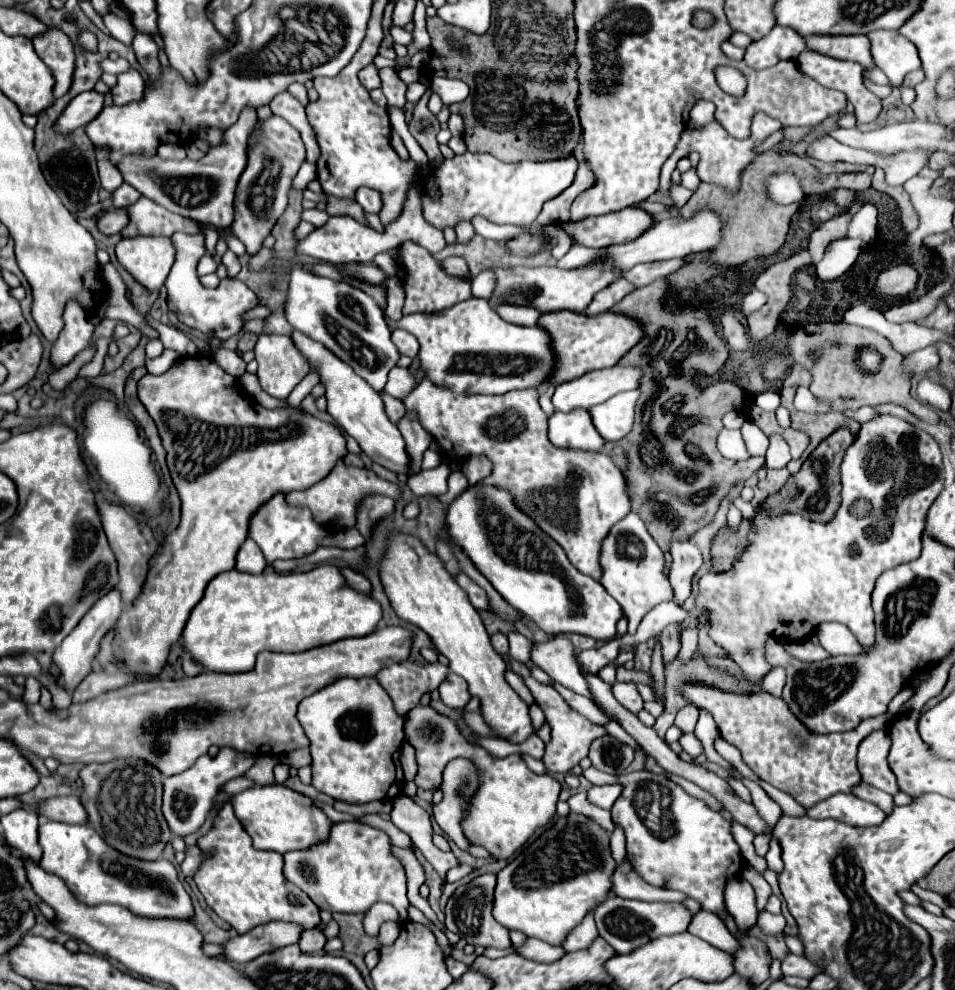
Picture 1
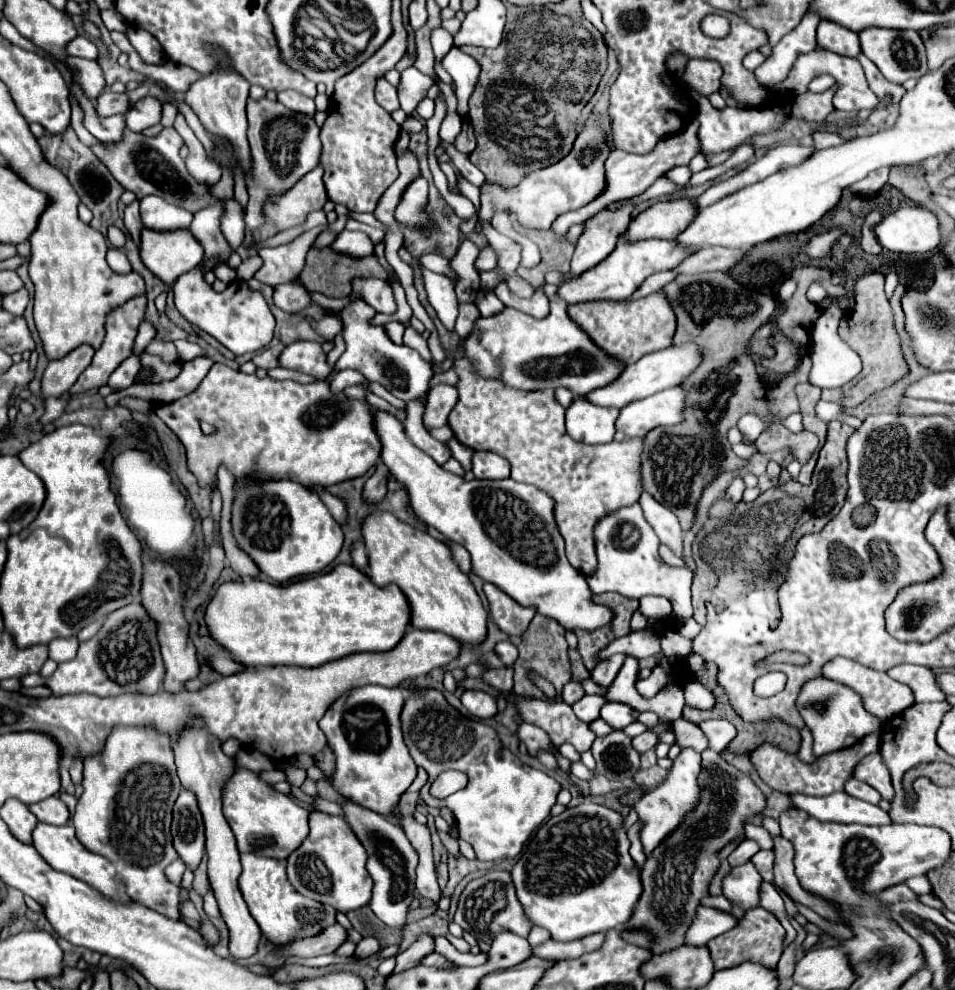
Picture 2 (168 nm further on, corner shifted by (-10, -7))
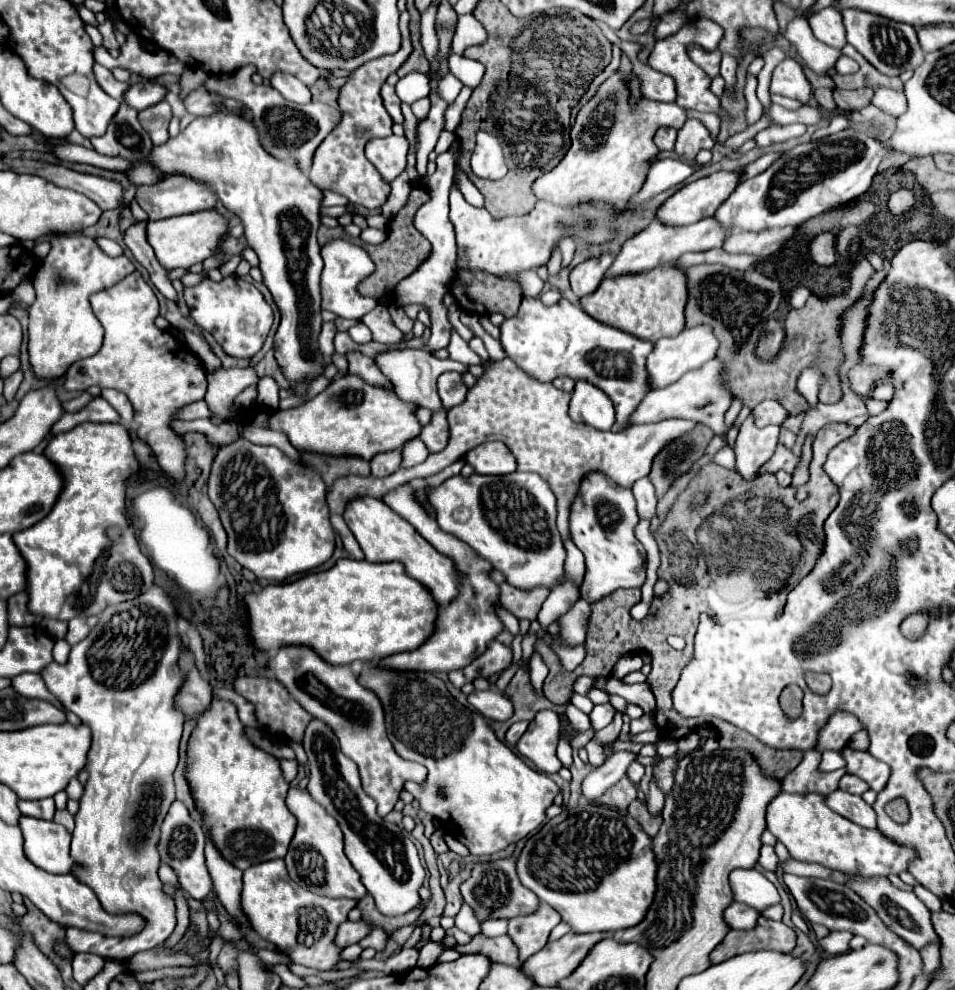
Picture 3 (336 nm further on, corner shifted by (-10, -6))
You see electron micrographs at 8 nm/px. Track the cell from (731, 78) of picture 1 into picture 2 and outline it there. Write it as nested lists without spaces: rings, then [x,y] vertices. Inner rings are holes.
[[[691,59],[685,67],[683,81],[687,85],[691,85],[693,91],[709,97],[711,93],[719,91],[719,87],[721,87],[721,83],[719,83],[721,73],[723,71],[721,71],[719,63],[715,63],[715,61],[703,61],[703,59],[695,61],[695,59]]]

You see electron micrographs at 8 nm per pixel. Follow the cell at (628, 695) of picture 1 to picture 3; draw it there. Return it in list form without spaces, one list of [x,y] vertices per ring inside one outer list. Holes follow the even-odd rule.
[[[599,704],[599,706],[595,706],[595,708],[591,710],[591,714],[589,714],[593,732],[609,726],[609,722],[613,720],[613,714],[615,714],[615,708],[609,706],[609,704]]]

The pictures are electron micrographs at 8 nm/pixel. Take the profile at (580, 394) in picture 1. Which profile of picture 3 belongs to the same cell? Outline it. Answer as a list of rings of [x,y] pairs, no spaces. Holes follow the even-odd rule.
[[[693,326],[693,328],[685,328],[681,334],[673,336],[673,338],[661,338],[655,342],[655,350],[649,354],[647,358],[647,370],[651,372],[651,386],[653,388],[663,388],[669,386],[671,382],[679,380],[685,372],[695,370],[699,366],[703,366],[705,362],[709,362],[711,358],[715,358],[719,348],[719,342],[711,330],[711,326]]]

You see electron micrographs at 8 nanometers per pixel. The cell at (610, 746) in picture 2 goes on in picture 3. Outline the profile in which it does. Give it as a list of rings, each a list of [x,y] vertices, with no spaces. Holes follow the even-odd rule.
[[[615,712],[615,718],[613,718],[613,722],[607,726],[607,728],[603,728],[603,730],[599,730],[597,734],[595,734],[595,738],[599,740],[599,742],[603,742],[603,744],[611,744],[611,742],[615,742],[617,740],[617,736],[619,736],[619,732],[621,732],[621,712]]]

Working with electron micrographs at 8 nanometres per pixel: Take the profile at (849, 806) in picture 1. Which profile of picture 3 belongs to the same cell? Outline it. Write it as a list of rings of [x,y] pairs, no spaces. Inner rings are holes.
[[[835,790],[825,798],[825,802],[833,812],[845,816],[847,820],[851,820],[863,828],[877,826],[875,810],[861,796],[855,796],[855,794],[843,792],[843,790]]]

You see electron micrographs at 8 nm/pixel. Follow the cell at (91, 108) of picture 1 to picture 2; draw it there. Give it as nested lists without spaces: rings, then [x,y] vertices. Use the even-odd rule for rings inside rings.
[[[103,91],[95,99],[95,111],[99,117],[111,117],[117,113],[127,111],[127,95],[125,93],[113,93],[113,91]]]

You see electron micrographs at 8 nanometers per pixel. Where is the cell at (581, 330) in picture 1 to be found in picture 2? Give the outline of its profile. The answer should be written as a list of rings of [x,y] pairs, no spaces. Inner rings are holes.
[[[661,291],[627,303],[575,303],[567,307],[567,315],[593,339],[593,343],[597,343],[605,353],[609,353],[611,359],[619,361],[623,367],[635,363],[649,351],[669,347],[675,333],[675,315]]]

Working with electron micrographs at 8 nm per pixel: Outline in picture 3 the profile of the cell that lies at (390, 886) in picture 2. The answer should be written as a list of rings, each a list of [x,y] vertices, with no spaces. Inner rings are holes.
[[[313,718],[303,734],[303,748],[309,758],[309,794],[339,822],[345,836],[345,854],[353,868],[361,874],[361,882],[375,898],[375,904],[385,916],[399,916],[413,910],[421,898],[419,888],[425,878],[415,844],[409,836],[377,814],[377,804],[361,786],[357,764],[347,758],[337,742],[337,736],[325,722]]]

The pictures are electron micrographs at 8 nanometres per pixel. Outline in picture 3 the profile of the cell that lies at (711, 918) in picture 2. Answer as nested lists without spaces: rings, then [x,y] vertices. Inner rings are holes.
[[[733,902],[727,910],[725,910],[725,922],[733,928],[733,930],[749,930],[757,924],[759,912],[741,904],[741,902]]]

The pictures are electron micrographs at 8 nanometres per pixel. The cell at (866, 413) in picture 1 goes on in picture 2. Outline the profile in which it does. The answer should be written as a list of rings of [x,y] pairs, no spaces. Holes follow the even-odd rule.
[[[819,401],[817,405],[815,405],[815,413],[817,413],[817,417],[821,419],[821,421],[825,421],[825,423],[829,423],[829,421],[843,421],[843,423],[849,423],[851,427],[859,427],[861,425],[861,419],[859,417],[855,417],[855,415],[849,415],[845,409],[843,409],[843,405],[839,405],[839,403],[831,403],[831,401]]]

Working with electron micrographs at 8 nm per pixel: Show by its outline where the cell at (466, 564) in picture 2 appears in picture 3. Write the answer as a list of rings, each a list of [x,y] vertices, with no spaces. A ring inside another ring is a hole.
[[[501,605],[495,606],[495,610],[504,626],[515,637],[519,633],[519,620]]]

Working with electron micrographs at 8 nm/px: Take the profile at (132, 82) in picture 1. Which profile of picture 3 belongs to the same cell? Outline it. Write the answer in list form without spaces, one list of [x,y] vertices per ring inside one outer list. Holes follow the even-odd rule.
[[[159,102],[139,112],[139,122],[149,134],[153,144],[165,144],[169,140],[169,132],[167,132],[169,120],[171,120],[171,106],[167,102]]]

